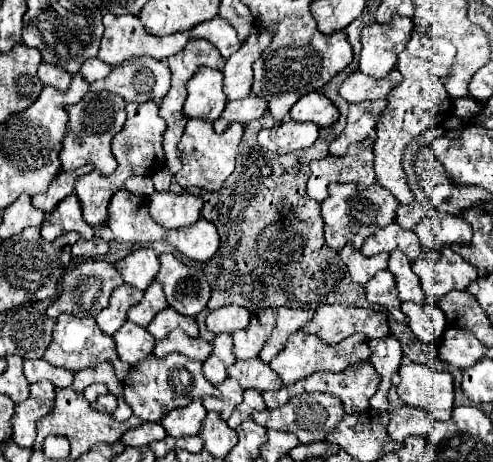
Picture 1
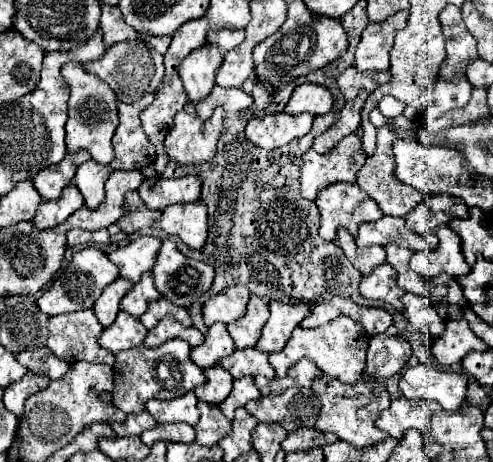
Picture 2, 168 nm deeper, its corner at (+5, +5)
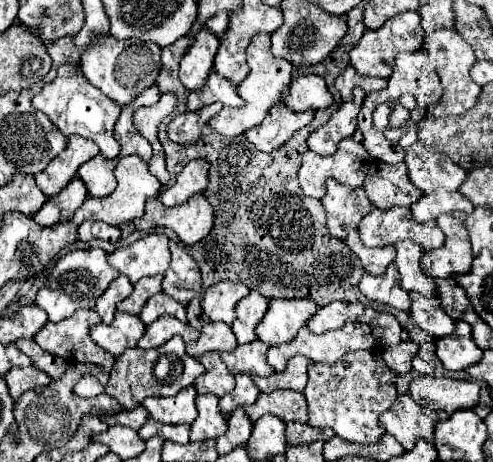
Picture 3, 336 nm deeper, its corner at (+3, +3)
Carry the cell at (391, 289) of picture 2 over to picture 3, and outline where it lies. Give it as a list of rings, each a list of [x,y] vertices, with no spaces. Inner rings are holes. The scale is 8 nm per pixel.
[[[394,263],[388,265],[382,275],[364,273],[358,287],[360,287],[362,295],[366,295],[372,301],[380,301],[380,303],[390,305],[398,311],[410,311],[412,301],[410,301],[408,293],[398,283],[398,269]]]

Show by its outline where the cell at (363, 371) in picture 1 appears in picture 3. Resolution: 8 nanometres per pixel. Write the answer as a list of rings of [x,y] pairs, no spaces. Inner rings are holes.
[[[298,355],[290,359],[286,371],[272,373],[270,377],[254,377],[254,383],[262,393],[270,393],[276,389],[292,389],[292,391],[304,391],[308,381],[308,359]]]

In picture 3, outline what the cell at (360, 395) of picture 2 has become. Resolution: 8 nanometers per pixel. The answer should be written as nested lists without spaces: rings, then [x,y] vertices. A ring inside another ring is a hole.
[[[368,349],[346,355],[334,365],[314,363],[308,371],[310,379],[304,389],[304,397],[308,401],[310,427],[332,429],[338,437],[362,445],[376,443],[384,431],[378,425],[380,413],[388,411],[390,405],[396,401],[396,373],[386,367],[382,361],[380,349]]]

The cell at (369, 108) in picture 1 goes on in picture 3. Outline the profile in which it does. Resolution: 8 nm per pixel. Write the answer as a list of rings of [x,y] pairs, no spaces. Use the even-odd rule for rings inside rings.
[[[356,89],[354,99],[342,103],[340,109],[330,117],[330,121],[308,137],[306,143],[314,153],[330,155],[336,151],[336,145],[342,139],[352,137],[352,133],[358,127],[358,111],[360,111],[360,105],[364,101],[364,95],[366,93],[362,89]]]

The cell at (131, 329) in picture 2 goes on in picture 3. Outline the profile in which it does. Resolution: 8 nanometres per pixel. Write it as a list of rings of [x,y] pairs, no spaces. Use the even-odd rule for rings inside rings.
[[[116,313],[116,319],[112,325],[94,325],[90,329],[92,339],[96,345],[102,345],[112,355],[122,355],[126,349],[134,347],[138,339],[144,335],[144,323],[140,317],[130,313]]]

